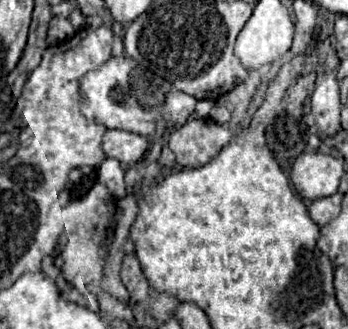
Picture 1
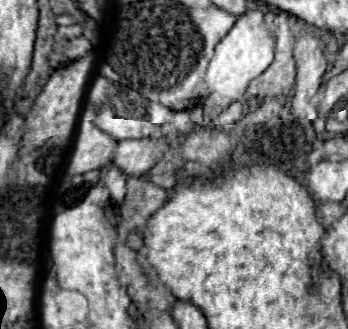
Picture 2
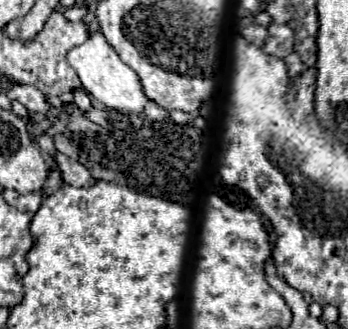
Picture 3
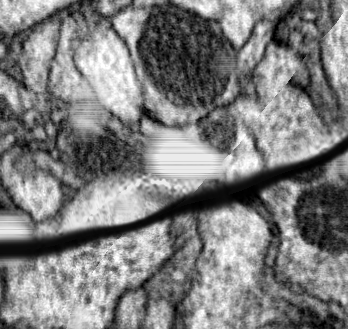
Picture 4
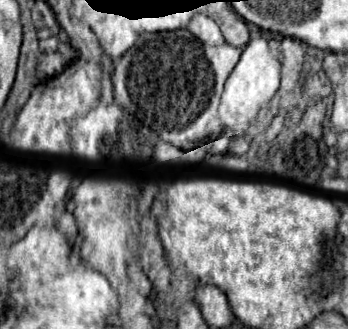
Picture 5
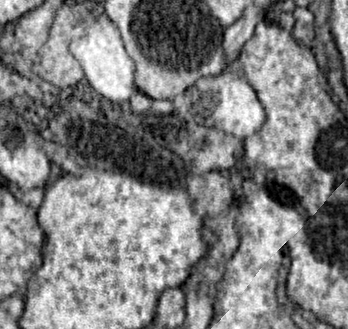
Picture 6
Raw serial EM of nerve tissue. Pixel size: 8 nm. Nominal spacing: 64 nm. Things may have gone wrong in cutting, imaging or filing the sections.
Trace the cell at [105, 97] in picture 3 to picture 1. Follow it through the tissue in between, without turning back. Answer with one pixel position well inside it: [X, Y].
[269, 33]

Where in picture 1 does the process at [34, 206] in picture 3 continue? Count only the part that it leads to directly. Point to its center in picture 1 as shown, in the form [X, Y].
[323, 211]

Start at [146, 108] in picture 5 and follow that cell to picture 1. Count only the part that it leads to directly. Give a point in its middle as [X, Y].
[189, 39]

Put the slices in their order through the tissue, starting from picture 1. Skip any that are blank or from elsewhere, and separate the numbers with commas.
1, 5, 2, 4, 6, 3

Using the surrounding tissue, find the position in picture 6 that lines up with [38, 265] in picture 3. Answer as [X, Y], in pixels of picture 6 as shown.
[52, 259]

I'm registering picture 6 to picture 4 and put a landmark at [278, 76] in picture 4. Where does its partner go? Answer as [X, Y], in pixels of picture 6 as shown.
[268, 56]

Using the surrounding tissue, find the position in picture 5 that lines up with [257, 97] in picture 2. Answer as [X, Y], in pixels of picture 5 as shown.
[298, 108]

